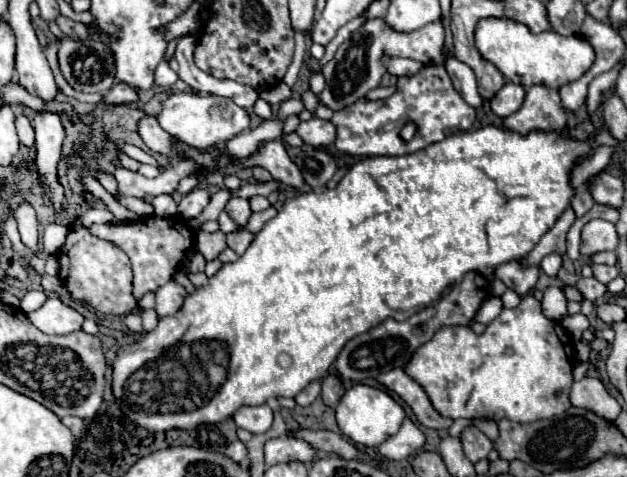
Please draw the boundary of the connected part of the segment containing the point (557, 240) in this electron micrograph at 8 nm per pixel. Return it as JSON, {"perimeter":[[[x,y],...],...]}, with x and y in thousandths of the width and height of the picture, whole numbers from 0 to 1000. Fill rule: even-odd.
{"perimeter":[[[904,434],[895,455],[885,463],[885,472],[863,497],[863,505],[850,518],[850,526],[834,543],[834,556],[860,556],[863,543],[876,530],[901,530],[901,493],[907,476],[917,468],[917,442],[914,434]]]}

